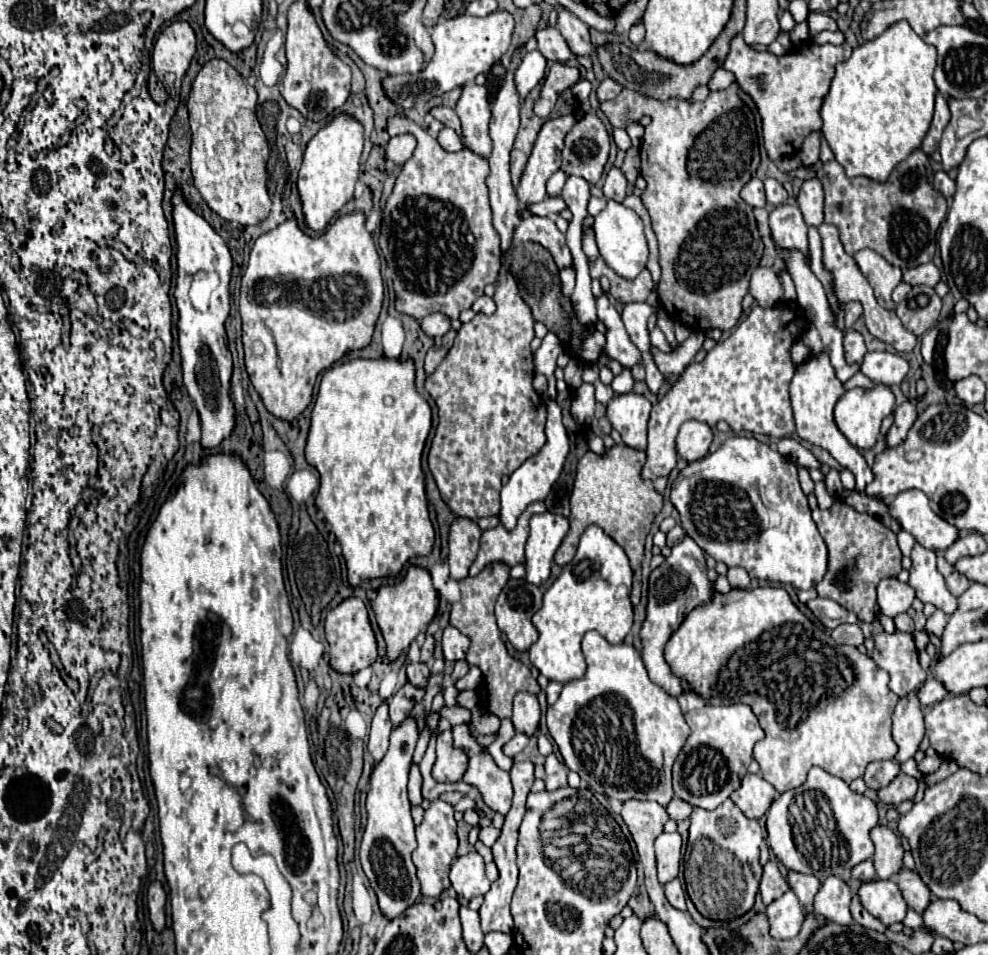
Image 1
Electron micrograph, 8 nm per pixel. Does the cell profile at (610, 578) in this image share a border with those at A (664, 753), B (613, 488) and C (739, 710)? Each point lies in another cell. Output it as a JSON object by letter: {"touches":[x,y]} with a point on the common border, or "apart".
{"A":{"touches":[583,653]},"B":{"touches":[612,539]},"C":"apart"}

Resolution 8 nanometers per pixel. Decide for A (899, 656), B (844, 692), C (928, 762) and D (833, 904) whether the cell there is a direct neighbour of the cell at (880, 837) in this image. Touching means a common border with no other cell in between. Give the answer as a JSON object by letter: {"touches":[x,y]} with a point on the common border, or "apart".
{"A":"apart","B":"apart","C":"apart","D":"apart"}

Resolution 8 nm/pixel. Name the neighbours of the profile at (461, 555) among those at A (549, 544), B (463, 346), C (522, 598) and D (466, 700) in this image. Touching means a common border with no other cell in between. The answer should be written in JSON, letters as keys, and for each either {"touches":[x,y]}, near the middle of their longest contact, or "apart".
{"A":"apart","B":{"touches":[467,518]},"C":"apart","D":"apart"}

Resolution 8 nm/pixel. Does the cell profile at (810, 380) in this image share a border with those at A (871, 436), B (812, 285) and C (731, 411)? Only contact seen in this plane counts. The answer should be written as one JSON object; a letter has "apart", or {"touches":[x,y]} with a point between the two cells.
{"A":{"touches":[836,423]},"B":{"touches":[833,367]},"C":{"touches":[789,399]}}

